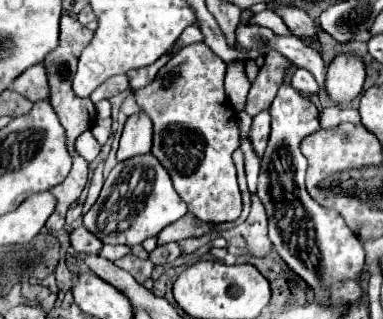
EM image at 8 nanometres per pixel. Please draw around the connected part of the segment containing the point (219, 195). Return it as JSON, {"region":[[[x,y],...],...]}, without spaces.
{"region":[[[198,42],[178,50],[146,88],[134,92],[138,106],[154,124],[152,154],[170,174],[188,210],[202,222],[228,222],[242,212],[232,162],[232,152],[240,146],[238,122],[234,110],[228,108],[224,74],[226,64],[206,44]]]}

